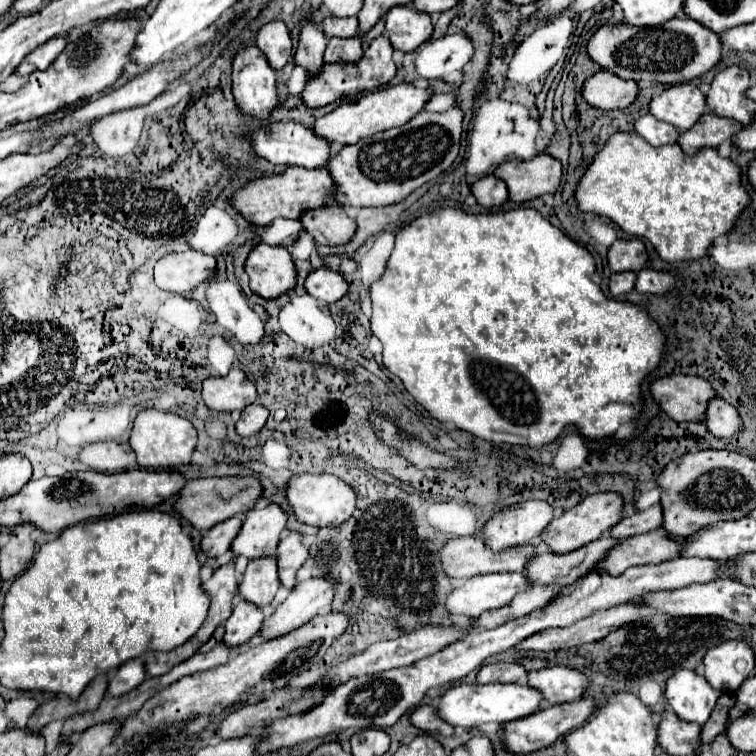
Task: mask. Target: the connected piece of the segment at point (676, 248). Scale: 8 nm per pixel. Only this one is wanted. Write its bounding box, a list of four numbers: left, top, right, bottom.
[573,133,749,263]

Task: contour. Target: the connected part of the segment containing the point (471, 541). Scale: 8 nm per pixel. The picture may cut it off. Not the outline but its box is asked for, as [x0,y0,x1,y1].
[441,535,535,579]

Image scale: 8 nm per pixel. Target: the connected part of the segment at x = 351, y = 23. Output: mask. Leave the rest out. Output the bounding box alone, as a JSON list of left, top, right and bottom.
[321,17,359,37]

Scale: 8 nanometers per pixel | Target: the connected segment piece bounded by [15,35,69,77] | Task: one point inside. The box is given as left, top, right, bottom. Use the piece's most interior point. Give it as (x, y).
(44, 55)

